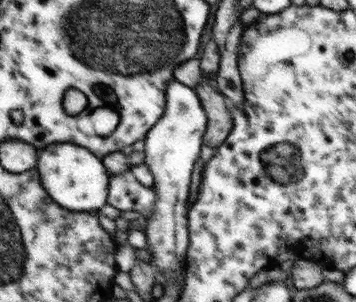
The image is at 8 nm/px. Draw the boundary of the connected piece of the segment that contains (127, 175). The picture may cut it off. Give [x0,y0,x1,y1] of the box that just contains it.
[107,169,157,217]

